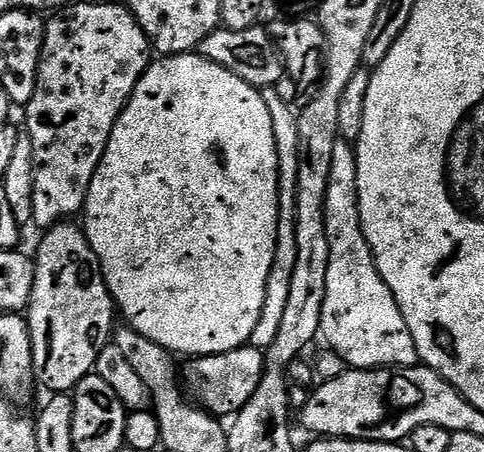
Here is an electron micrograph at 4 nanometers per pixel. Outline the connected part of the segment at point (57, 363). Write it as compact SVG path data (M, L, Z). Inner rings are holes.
M56 223L40 241L39 252L33 255L35 281L31 303L25 312L31 330L35 378L40 388L48 387L51 393L70 392L94 372L101 349L112 342L115 315L117 319L117 308L99 267L99 258L89 245L86 230L73 224Z

